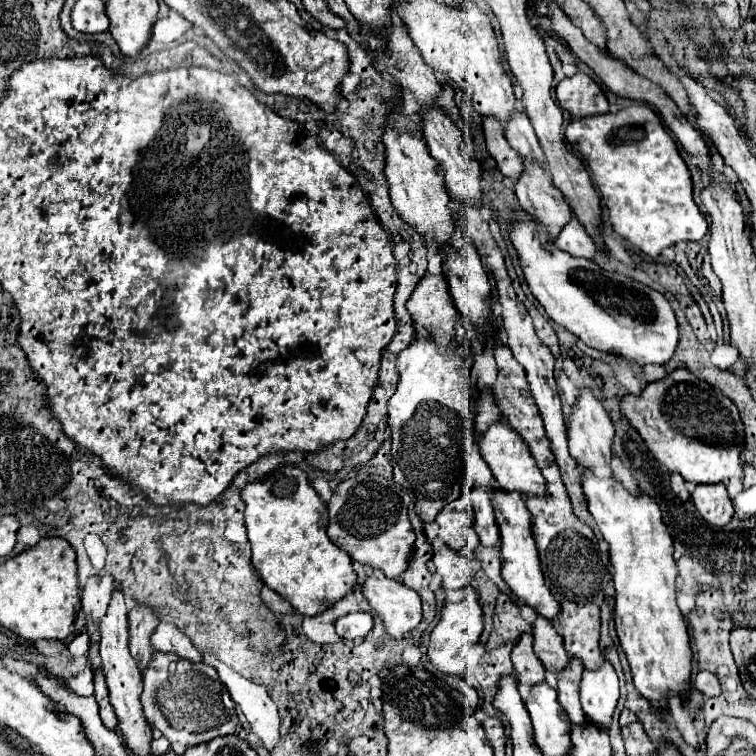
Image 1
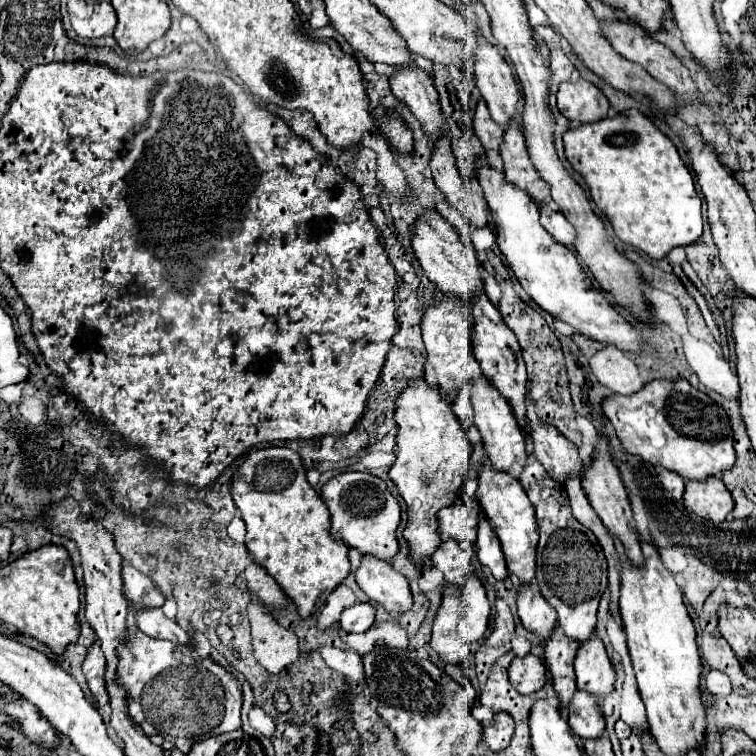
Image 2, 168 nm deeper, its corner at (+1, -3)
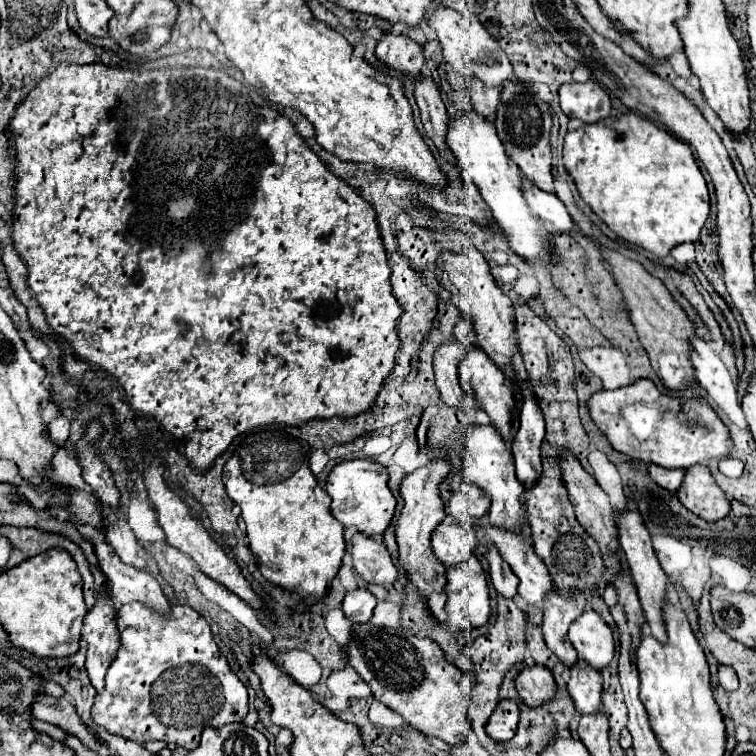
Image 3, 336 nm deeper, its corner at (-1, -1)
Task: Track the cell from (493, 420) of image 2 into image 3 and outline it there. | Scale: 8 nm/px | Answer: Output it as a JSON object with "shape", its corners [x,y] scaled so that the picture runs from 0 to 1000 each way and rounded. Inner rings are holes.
{"shape":[[[623,456],[607,483],[607,493],[610,493],[610,501],[623,501],[634,538],[644,544],[644,549],[649,552],[649,557],[652,557],[655,567],[663,573],[663,578],[673,578],[673,573],[679,567],[681,525],[679,525],[679,512],[671,507],[665,491],[655,480],[649,480],[649,475],[644,472],[644,467],[639,462],[634,462],[631,456]]]}

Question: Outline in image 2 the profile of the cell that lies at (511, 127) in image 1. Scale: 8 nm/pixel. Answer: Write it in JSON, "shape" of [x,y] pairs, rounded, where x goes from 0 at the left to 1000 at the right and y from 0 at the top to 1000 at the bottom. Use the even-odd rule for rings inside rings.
{"shape":[[[639,46],[631,49],[626,78],[628,110],[649,147],[649,155],[657,165],[671,168],[687,152],[687,118],[679,94],[671,81],[657,70],[657,65],[642,54]]]}

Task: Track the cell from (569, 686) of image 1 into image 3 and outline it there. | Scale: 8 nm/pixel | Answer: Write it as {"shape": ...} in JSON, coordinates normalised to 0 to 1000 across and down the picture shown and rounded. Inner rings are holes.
{"shape":[[[734,776],[729,787],[724,787],[718,800],[718,840],[724,856],[750,880],[755,882],[763,874],[761,856],[750,845],[753,827],[771,811],[776,792],[771,787],[761,787],[763,792],[745,792],[745,787],[734,787]]]}

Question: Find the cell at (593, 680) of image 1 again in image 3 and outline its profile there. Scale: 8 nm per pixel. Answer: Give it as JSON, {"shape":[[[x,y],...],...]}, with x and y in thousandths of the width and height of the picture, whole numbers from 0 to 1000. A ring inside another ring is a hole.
{"shape":[[[774,806],[771,813],[766,813],[766,821],[761,821],[753,832],[753,845],[763,858],[763,866],[790,888],[803,882],[811,872],[811,835],[784,806]]]}

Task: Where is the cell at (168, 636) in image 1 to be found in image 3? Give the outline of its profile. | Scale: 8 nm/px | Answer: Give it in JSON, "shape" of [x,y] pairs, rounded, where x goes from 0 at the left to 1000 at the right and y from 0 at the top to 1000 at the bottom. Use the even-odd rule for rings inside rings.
{"shape":[[[102,694],[102,700],[104,700],[104,705],[110,708],[110,713],[115,713],[115,716],[123,721],[126,734],[128,734],[131,747],[134,747],[134,755],[136,755],[136,758],[142,761],[142,766],[144,766],[147,787],[149,787],[149,792],[152,792],[155,798],[165,800],[165,798],[173,798],[173,795],[189,795],[189,798],[205,803],[210,811],[213,811],[213,808],[221,808],[224,792],[216,787],[210,769],[208,769],[194,753],[184,753],[184,750],[179,750],[179,747],[163,745],[163,742],[149,731],[149,726],[147,726],[147,721],[142,718],[139,705],[136,705],[134,700],[120,697],[120,694]]]}

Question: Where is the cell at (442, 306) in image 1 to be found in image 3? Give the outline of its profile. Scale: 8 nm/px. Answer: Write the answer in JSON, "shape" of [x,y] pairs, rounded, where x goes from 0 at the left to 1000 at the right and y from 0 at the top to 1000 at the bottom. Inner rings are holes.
{"shape":[[[594,448],[575,467],[575,504],[583,530],[604,541],[611,541],[612,528],[618,525],[607,507],[607,480],[612,470],[615,459],[604,448]]]}

